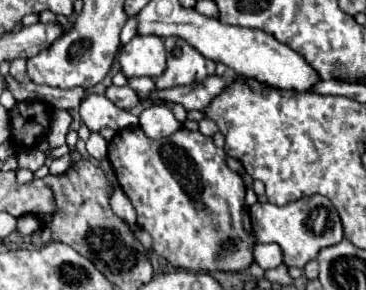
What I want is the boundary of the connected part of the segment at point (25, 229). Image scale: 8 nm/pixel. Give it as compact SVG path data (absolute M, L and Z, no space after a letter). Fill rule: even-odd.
M27 214L17 220L17 232L21 236L31 236L35 230L39 230L39 226L41 226L41 222L33 214Z

